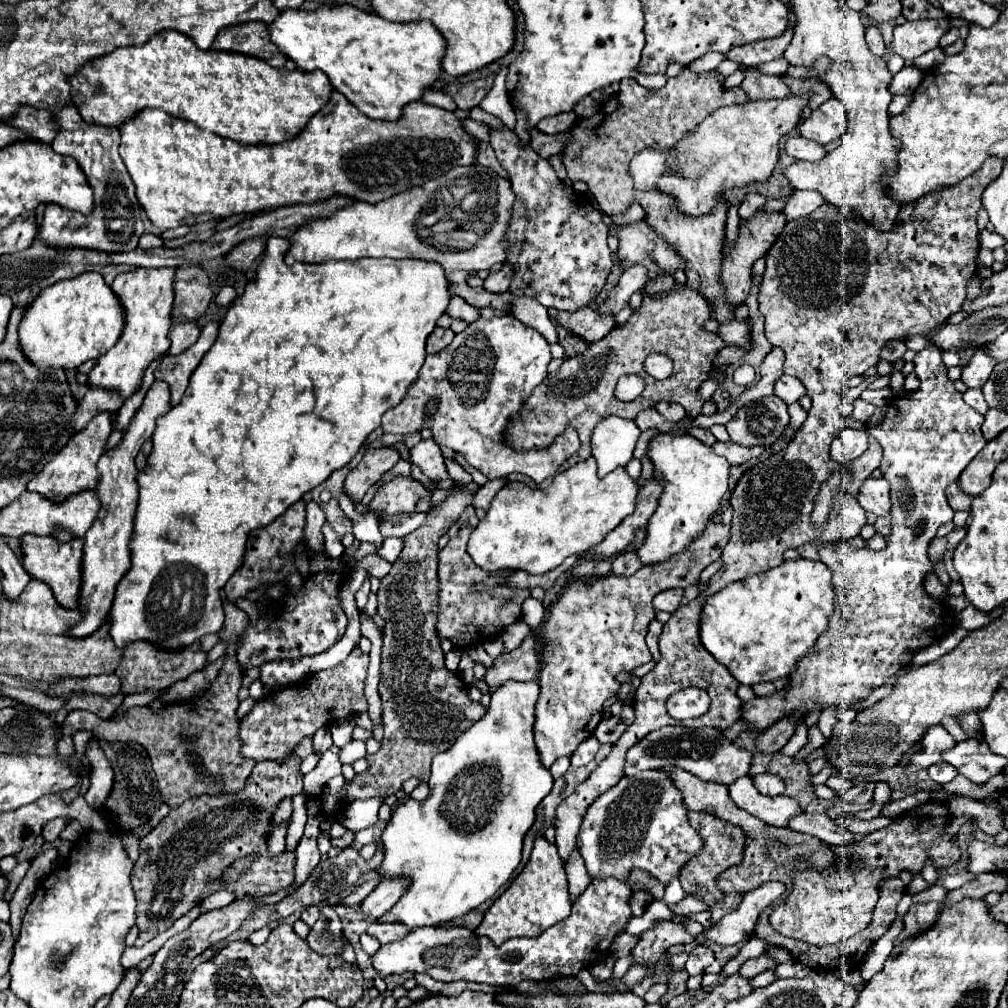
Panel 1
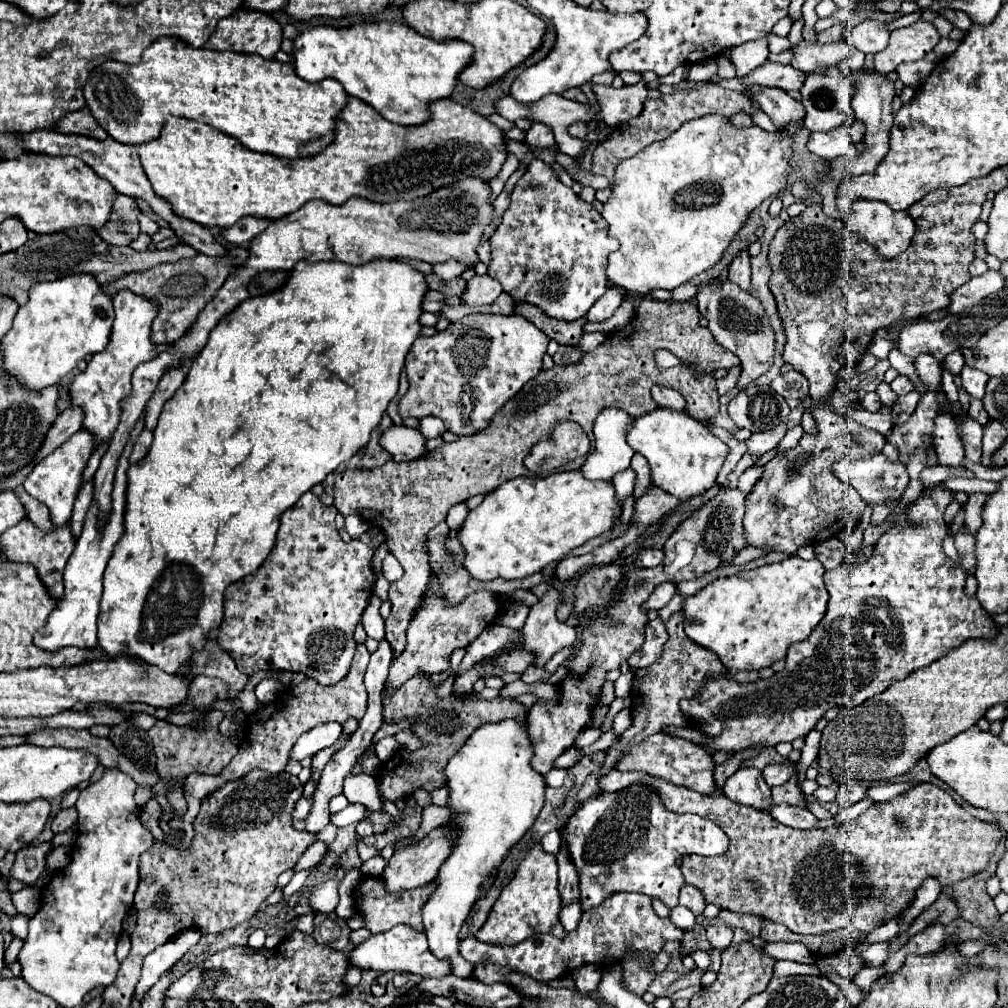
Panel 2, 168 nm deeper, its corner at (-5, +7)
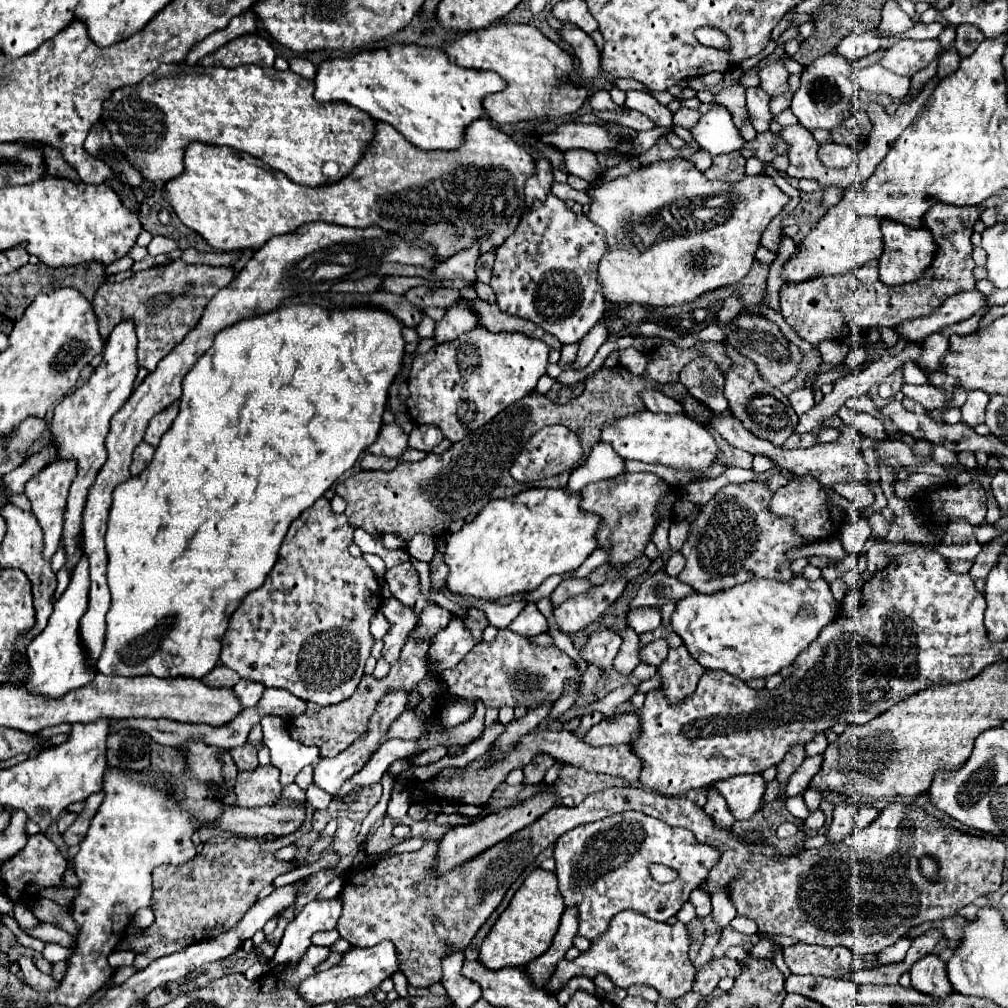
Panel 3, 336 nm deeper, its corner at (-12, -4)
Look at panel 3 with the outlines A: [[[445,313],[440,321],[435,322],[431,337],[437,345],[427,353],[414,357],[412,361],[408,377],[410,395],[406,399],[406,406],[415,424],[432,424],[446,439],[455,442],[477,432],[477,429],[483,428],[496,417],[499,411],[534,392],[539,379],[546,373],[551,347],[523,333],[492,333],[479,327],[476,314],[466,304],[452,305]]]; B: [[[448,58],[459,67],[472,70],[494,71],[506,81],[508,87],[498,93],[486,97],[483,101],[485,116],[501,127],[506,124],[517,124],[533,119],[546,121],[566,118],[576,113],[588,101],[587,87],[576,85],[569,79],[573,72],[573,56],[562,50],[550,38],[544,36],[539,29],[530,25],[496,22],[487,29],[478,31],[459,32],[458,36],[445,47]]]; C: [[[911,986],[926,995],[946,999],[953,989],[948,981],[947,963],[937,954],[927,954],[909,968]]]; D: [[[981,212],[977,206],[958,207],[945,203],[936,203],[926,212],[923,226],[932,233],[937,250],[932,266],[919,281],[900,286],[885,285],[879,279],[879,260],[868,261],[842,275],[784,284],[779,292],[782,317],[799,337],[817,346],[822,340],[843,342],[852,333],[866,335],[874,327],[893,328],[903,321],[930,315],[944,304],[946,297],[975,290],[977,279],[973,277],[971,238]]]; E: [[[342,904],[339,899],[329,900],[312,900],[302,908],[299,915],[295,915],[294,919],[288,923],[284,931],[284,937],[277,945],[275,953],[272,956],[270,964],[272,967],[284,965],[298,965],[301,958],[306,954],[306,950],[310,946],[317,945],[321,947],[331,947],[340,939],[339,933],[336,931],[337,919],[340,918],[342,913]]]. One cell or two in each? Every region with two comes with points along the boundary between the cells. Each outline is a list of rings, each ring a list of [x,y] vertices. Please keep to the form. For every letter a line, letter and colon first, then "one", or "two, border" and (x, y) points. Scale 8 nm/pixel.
A: two, border (477, 326), (470, 328), (448, 342), (437, 344)
B: one
C: one
D: one
E: two, border (335, 928), (318, 931), (310, 939), (313, 943)

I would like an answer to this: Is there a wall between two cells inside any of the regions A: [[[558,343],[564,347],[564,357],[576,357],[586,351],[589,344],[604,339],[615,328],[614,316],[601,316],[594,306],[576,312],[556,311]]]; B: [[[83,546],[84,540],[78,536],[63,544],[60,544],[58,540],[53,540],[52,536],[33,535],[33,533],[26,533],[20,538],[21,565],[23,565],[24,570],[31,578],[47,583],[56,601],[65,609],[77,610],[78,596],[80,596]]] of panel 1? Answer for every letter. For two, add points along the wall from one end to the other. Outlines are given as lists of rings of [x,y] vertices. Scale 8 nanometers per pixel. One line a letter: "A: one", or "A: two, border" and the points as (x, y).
A: two, border (558, 325), (574, 335), (589, 343)
B: one

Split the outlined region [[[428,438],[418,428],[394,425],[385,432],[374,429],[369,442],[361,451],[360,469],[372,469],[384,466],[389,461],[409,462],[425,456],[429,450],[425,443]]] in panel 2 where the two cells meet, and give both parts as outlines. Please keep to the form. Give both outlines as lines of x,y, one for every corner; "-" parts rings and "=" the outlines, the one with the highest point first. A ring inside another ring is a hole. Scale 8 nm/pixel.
394,425
382,433
380,441
381,446
393,455
394,462
409,462
430,452
425,446
427,439
418,428
=
374,429
371,432
369,442
361,451
363,456
358,463
360,469
379,468
387,462
393,461
393,455
389,454
388,450
381,446
381,436
382,432
379,429

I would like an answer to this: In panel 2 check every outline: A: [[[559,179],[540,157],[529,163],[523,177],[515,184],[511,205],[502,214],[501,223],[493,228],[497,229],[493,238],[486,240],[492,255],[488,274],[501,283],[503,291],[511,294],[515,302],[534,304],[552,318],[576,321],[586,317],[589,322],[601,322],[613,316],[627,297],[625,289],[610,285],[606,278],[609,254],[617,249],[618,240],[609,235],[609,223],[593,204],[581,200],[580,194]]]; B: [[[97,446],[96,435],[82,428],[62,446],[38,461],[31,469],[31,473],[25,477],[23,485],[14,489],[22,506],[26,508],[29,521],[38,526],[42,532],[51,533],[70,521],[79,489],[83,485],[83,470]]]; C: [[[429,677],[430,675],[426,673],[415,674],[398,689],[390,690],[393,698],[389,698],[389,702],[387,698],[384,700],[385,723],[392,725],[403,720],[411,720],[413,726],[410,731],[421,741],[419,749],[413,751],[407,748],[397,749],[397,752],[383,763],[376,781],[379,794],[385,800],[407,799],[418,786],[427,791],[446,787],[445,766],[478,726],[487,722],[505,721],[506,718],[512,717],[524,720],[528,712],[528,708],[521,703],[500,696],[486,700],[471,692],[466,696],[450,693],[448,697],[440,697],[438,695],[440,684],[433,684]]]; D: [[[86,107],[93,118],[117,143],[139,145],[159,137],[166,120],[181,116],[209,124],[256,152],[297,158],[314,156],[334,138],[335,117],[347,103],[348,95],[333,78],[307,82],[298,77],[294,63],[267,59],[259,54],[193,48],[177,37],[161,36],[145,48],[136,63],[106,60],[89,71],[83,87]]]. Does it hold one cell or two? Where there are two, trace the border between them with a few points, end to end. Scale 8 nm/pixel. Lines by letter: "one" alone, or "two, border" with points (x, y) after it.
A: two, border (609, 284), (590, 306), (585, 314), (586, 316)
B: two, border (23, 485), (22, 487), (31, 496), (38, 499), (48, 509), (52, 522), (59, 527)
C: one
D: one

